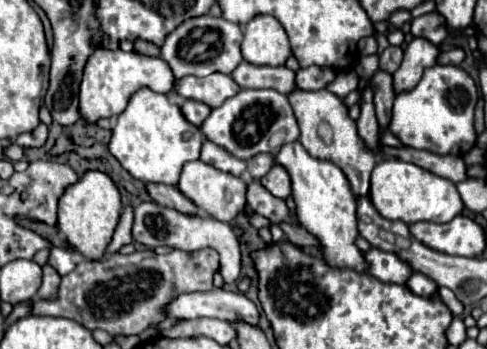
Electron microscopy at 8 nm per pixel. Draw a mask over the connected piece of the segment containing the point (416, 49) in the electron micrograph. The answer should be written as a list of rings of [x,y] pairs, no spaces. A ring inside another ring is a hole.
[[[412,39],[404,51],[404,61],[400,69],[394,73],[394,93],[412,91],[418,81],[422,79],[422,73],[436,65],[438,47],[434,47],[426,39]]]

